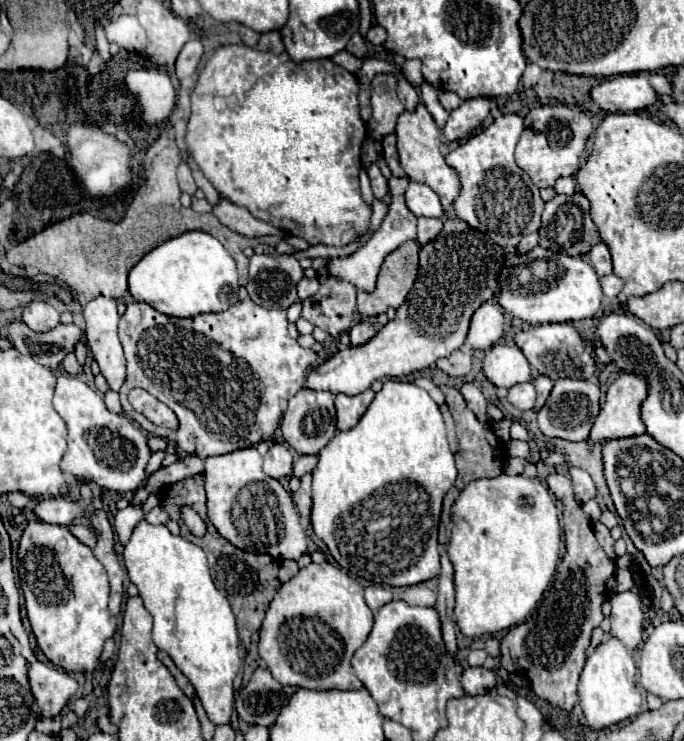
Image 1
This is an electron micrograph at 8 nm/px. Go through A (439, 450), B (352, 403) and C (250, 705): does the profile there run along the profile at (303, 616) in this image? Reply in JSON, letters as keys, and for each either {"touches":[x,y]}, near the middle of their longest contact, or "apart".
{"A":{"touches":[350,573]},"B":"apart","C":{"touches":[276,679]}}

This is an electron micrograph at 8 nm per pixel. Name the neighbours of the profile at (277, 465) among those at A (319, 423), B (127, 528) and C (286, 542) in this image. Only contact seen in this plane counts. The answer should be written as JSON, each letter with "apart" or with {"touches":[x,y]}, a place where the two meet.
{"A":{"touches":[289,448]},"B":"apart","C":{"touches":[265,472]}}

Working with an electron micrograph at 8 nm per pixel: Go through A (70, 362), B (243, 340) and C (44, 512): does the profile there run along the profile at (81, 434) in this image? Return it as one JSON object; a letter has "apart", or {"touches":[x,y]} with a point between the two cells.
{"A":{"touches":[68,373]},"B":{"touches":[128,416]},"C":{"touches":[82,478]}}

